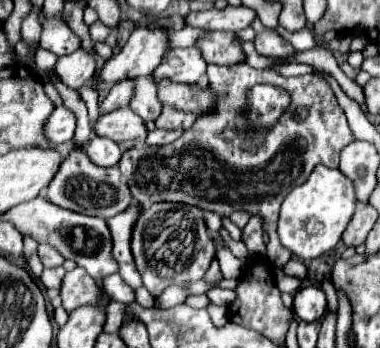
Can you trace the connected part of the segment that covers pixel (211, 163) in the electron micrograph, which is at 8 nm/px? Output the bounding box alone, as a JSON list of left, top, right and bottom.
[119,63,355,267]

